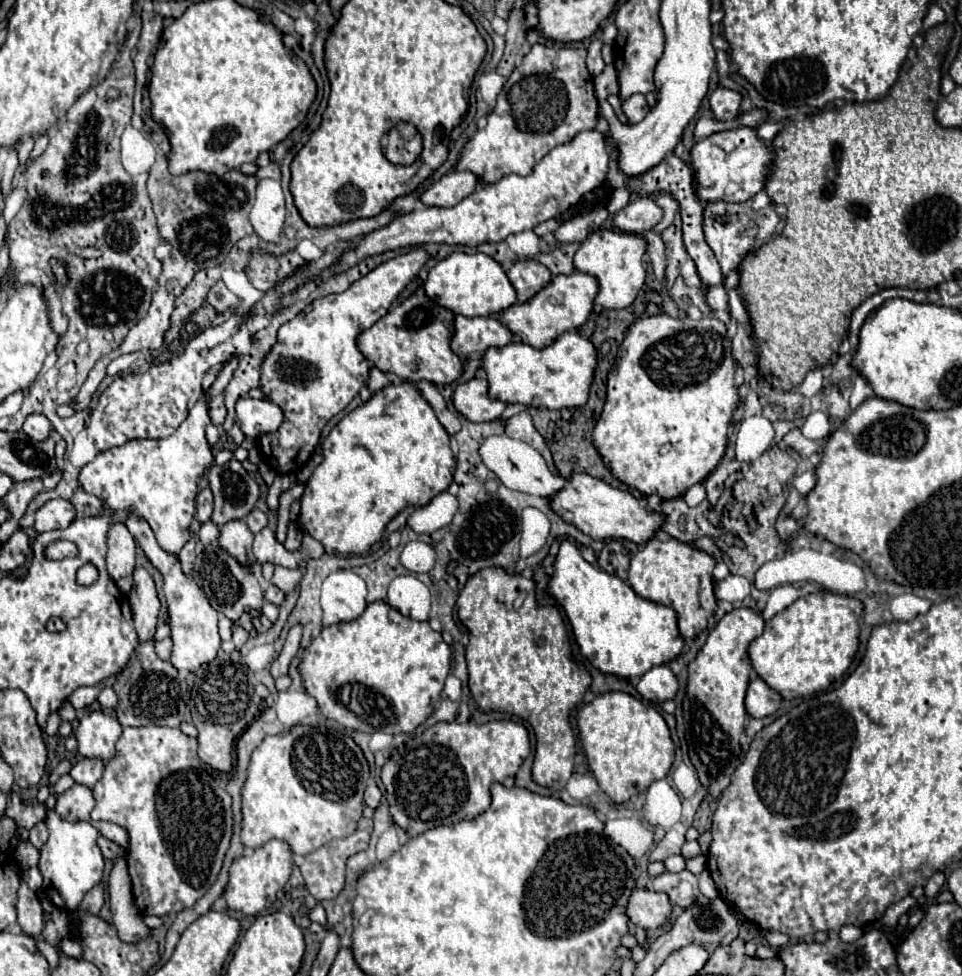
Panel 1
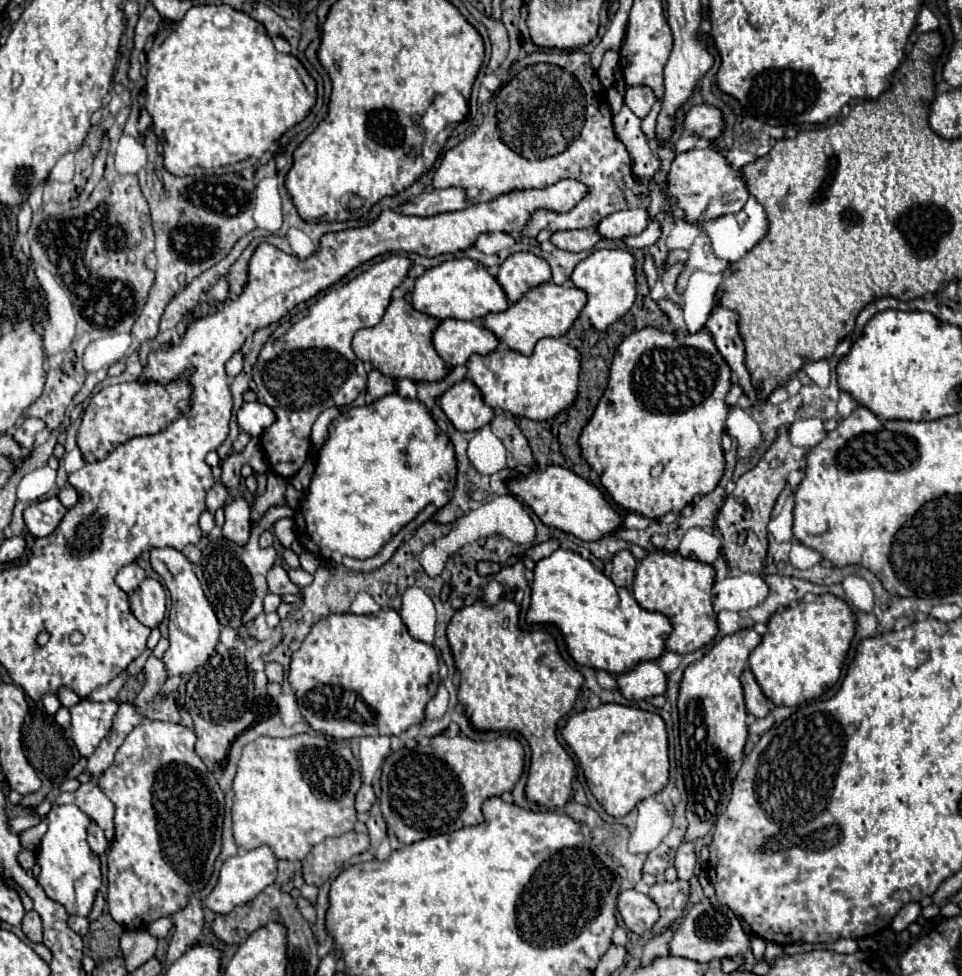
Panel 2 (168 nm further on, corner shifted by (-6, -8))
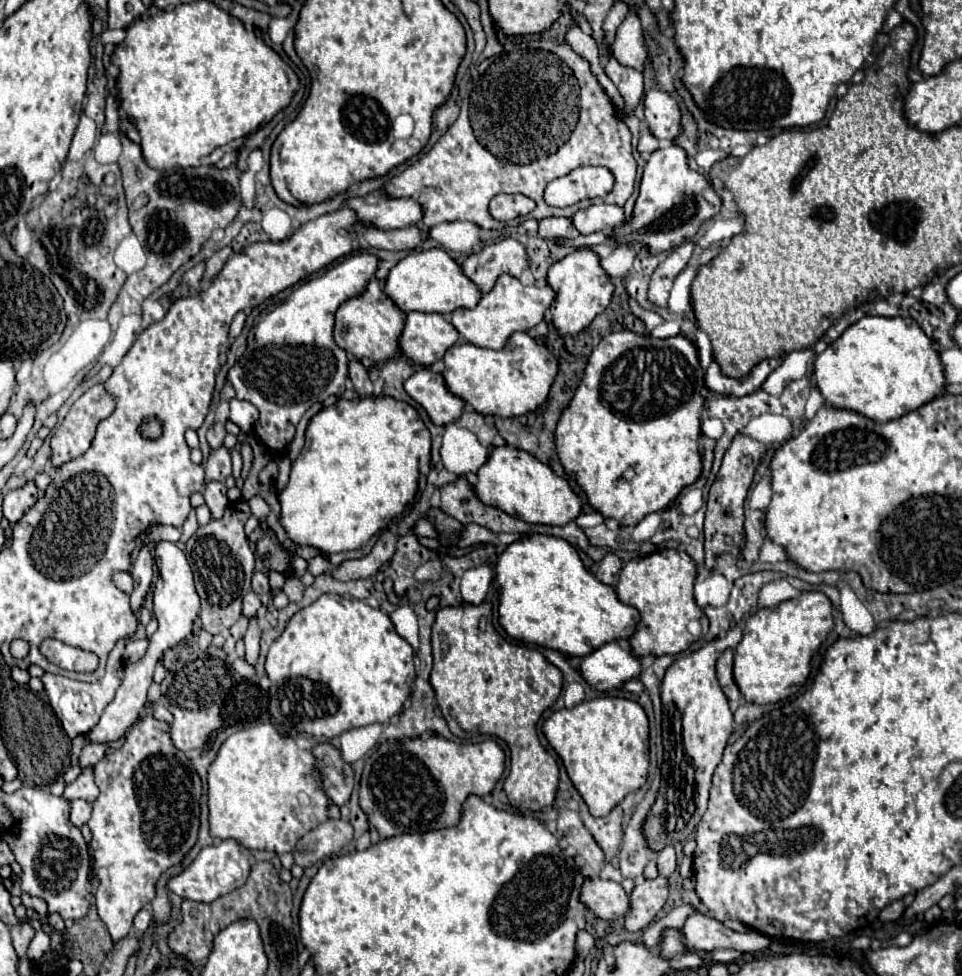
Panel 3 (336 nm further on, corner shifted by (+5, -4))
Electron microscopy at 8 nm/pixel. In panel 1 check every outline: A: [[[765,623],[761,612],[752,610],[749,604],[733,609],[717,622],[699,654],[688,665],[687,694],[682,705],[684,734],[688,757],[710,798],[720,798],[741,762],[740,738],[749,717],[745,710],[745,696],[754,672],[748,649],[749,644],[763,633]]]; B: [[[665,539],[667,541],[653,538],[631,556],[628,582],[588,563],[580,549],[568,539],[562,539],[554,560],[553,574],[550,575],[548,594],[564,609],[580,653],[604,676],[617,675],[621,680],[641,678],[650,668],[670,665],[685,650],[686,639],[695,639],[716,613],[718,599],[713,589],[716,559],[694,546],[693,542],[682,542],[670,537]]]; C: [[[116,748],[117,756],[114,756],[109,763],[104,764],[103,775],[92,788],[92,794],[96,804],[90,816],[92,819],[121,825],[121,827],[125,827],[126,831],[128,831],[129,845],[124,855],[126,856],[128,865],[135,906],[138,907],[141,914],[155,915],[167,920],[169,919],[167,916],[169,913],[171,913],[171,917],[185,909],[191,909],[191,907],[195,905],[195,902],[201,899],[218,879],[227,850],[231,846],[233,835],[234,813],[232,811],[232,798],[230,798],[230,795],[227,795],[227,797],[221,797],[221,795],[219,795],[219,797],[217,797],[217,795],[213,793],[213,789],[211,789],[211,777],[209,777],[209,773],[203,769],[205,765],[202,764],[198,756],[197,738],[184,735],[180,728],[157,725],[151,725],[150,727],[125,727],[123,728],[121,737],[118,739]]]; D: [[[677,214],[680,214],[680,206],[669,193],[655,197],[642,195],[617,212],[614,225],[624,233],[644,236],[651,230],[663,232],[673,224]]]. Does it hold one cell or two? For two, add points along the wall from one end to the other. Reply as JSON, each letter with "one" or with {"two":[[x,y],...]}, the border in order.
{"A":"one","B":{"two":[[627,583],[641,596],[670,606],[676,612],[678,632],[685,640]]},"C":"one","D":{"two":[[654,197],[653,199],[663,211],[661,219],[654,229]]}}

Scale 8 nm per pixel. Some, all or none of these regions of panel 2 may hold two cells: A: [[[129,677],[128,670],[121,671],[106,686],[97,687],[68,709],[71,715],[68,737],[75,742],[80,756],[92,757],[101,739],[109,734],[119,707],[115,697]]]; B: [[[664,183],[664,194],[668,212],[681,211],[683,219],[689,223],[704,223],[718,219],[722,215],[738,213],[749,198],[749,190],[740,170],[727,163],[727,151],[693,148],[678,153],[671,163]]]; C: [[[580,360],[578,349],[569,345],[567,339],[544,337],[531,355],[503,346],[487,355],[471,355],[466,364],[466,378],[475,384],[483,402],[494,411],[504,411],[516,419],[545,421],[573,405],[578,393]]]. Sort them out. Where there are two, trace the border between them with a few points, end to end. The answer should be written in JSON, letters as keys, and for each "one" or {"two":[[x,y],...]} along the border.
{"A":{"two":[[89,698],[95,701],[114,700]]},"B":"one","C":"one"}

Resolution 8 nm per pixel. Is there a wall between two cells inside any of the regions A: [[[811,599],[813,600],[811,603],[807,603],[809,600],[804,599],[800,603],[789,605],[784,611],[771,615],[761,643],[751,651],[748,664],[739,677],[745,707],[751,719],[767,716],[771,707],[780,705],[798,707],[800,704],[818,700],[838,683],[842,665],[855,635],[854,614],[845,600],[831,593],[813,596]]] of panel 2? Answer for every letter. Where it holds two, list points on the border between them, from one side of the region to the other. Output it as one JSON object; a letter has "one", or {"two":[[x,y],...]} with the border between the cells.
{"A":{"two":[[747,665],[762,694],[771,706]]}}

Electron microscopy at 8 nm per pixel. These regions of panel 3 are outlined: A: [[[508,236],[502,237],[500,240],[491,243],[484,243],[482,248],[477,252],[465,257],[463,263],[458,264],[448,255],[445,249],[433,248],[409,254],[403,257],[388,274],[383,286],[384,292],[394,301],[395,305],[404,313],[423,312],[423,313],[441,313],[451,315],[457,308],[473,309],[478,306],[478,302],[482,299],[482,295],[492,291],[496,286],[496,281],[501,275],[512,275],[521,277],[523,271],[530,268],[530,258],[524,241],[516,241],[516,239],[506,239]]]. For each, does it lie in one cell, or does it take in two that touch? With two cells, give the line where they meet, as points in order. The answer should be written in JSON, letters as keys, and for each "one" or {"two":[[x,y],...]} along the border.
{"A":{"two":[[461,265],[461,270],[478,287],[482,294]]}}

